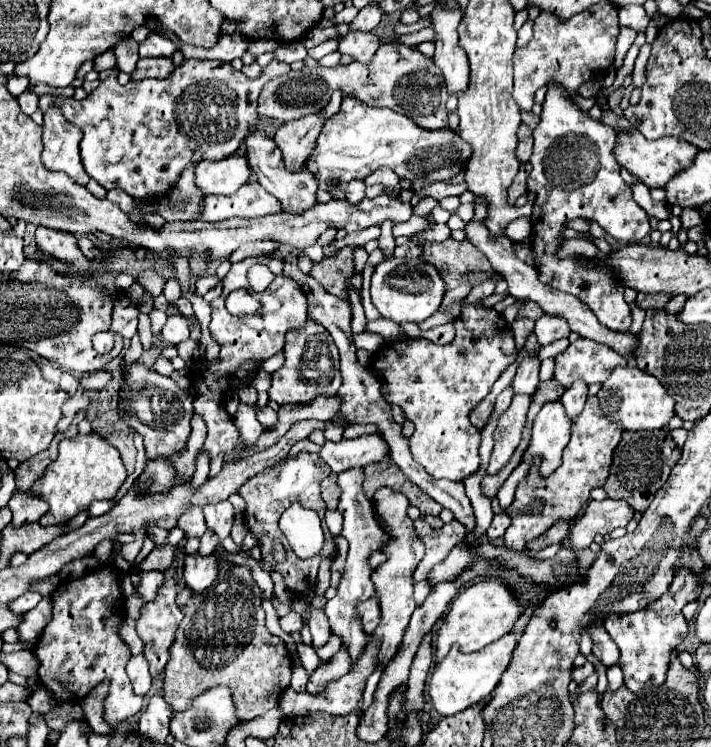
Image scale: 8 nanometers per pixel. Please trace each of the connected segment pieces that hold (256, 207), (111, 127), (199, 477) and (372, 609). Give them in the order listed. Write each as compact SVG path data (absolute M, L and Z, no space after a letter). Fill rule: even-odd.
M258 182L246 183L230 196L209 195L204 200L202 221L218 221L226 217L262 217L282 211L276 201Z
M186 59L166 79L144 79L120 85L118 79L112 75L100 81L100 85L84 101L42 95L38 105L42 111L46 111L52 105L60 107L66 119L70 123L76 123L76 127L84 131L84 139L80 143L84 169L104 189L110 191L118 187L134 199L152 199L160 195L160 191L168 191L174 185L174 179L178 179L186 163L194 163L194 159L226 159L228 155L236 153L242 139L256 125L258 91L262 91L264 83L288 71L288 63L272 59L266 67L262 67L260 77L248 79L242 71L234 71L230 63L224 61Z
M200 453L196 459L196 471L192 477L192 485L202 485L208 473L210 473L210 457L206 453Z
M378 597L368 599L366 603L358 605L358 613L362 617L362 625L366 635L370 635L376 627L378 627L378 619L380 619L380 605L378 605Z

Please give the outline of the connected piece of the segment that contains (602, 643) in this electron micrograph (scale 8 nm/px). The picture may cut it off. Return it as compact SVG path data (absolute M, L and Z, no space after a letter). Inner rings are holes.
M592 625L588 631L590 631L592 643L594 643L592 653L596 655L596 659L602 661L606 667L618 663L618 647L610 639L610 635L606 635L606 629L602 625Z

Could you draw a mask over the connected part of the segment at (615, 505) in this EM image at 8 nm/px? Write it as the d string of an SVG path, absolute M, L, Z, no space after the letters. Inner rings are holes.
M622 499L590 501L584 513L574 521L572 527L572 547L574 551L590 547L598 533L610 533L616 527L626 527L634 517L634 509Z

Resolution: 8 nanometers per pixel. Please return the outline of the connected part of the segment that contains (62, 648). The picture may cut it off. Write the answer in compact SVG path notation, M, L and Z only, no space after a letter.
M102 565L94 573L66 581L66 593L56 593L52 621L42 631L34 649L40 661L40 681L58 701L70 697L82 699L102 679L112 679L110 695L106 699L106 717L112 727L142 709L142 699L130 687L124 671L128 661L128 645L118 635L118 625L124 617L124 599L118 587L118 571L112 565Z

